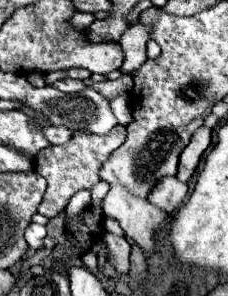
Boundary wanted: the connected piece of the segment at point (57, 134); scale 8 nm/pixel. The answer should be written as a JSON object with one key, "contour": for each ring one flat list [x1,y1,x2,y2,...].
{"contour":[[43,126,43,134,51,144,65,144,71,138,71,130,67,128,53,128,53,126]]}

